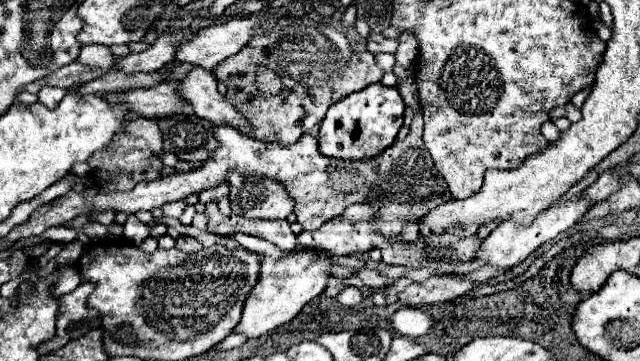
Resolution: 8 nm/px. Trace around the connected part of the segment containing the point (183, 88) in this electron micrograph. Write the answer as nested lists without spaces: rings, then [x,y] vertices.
[[[194,67],[186,79],[180,83],[180,95],[194,107],[194,113],[202,119],[208,119],[212,125],[232,125],[240,133],[248,135],[248,121],[228,105],[226,97],[216,89],[216,77],[212,71]]]

